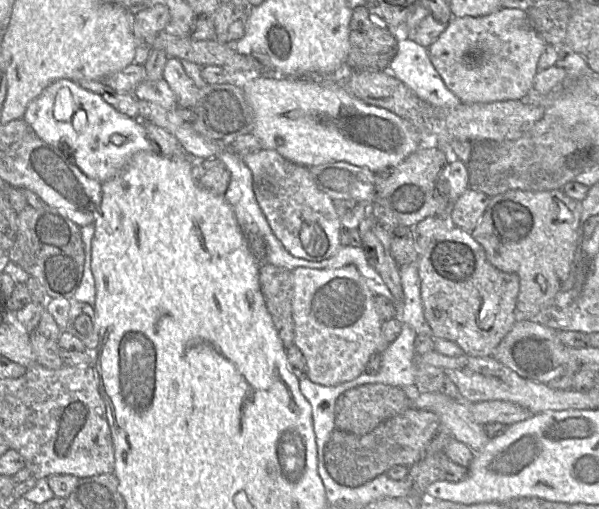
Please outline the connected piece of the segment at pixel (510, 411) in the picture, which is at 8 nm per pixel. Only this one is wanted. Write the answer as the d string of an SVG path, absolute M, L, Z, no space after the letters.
M500 400L471 404L470 412L473 419L482 426L489 423L503 423L509 426L533 416L531 411L518 404Z

